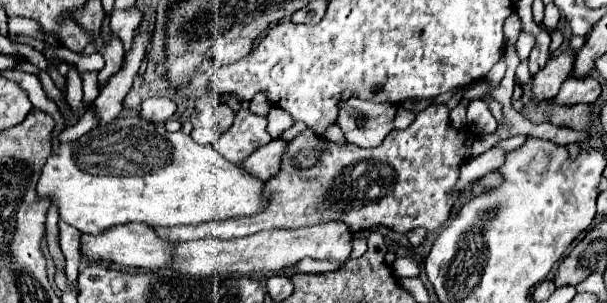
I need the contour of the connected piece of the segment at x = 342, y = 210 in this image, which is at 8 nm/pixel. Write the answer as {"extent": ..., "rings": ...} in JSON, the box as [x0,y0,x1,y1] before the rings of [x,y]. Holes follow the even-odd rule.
{"extent":[156,103,474,243],"rings":[[[438,103],[420,111],[408,129],[390,131],[384,143],[374,149],[354,147],[352,143],[322,143],[314,131],[304,129],[288,143],[280,171],[266,181],[262,193],[268,205],[262,211],[248,217],[210,221],[198,227],[156,227],[156,233],[172,243],[186,239],[236,239],[264,229],[306,227],[328,221],[342,221],[352,233],[374,231],[378,227],[388,227],[396,233],[408,233],[416,227],[436,231],[448,223],[450,209],[456,201],[452,189],[462,163],[470,155],[472,141],[474,135],[470,131],[450,125],[450,109]],[[316,145],[324,145],[320,161],[310,169],[296,169],[292,157],[298,149]]]}

